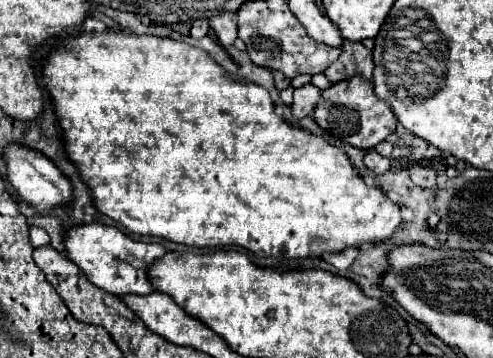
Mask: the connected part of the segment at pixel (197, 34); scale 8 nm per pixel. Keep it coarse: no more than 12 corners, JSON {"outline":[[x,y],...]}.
{"outline":[[197,19],[191,25],[191,37],[201,39],[209,33],[207,19]]}

